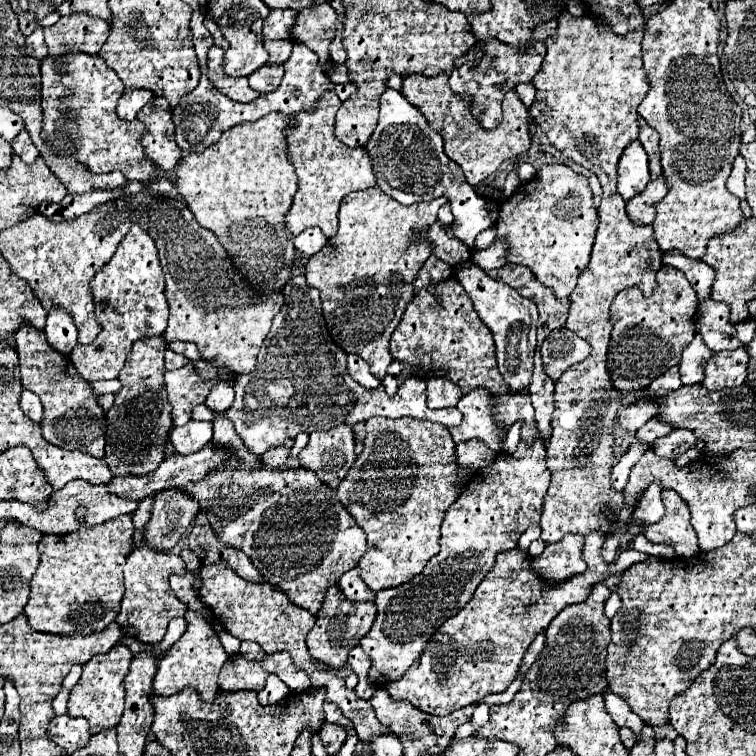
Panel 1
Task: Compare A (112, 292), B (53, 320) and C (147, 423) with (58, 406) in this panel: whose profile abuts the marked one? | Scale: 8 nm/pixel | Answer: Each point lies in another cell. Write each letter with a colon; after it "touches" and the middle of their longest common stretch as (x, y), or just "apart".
A: touches (78, 370)
B: touches (54, 346)
C: touches (106, 434)

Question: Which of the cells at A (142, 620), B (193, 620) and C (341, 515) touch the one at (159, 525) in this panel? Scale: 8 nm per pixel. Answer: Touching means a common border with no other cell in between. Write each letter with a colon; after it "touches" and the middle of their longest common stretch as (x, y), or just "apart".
A: touches (156, 548)
B: apart
C: touches (192, 496)

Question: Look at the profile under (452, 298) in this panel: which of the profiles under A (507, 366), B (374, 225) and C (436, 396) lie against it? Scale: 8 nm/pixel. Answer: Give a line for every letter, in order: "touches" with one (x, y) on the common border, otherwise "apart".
A: touches (489, 330)
B: touches (397, 325)
C: touches (449, 380)

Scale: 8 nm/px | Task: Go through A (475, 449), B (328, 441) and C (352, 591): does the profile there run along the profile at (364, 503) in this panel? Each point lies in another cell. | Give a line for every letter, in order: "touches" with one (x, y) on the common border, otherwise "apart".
A: touches (455, 456)
B: touches (347, 472)
C: touches (363, 580)

